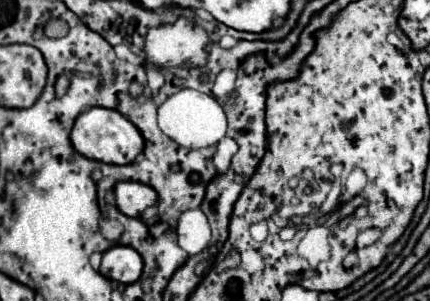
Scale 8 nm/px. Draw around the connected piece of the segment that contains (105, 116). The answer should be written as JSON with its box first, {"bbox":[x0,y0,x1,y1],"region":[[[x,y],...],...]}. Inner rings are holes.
{"bbox":[70,108,144,164],"region":[[[88,108],[82,112],[74,122],[70,142],[82,156],[106,164],[130,164],[144,150],[144,138],[140,130],[124,114],[110,108]]]}

